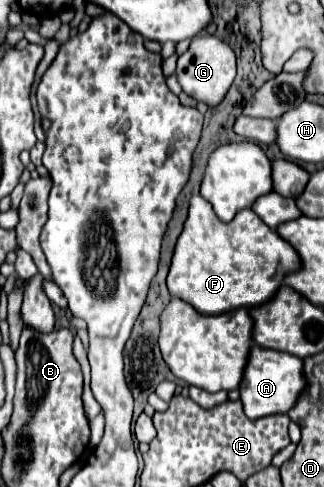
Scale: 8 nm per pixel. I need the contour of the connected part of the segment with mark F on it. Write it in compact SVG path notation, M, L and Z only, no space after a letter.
M193 196L189 218L177 240L167 288L175 298L187 300L203 314L223 314L237 308L255 308L275 296L283 278L301 266L295 248L253 212L239 212L235 220L221 222L203 196Z

